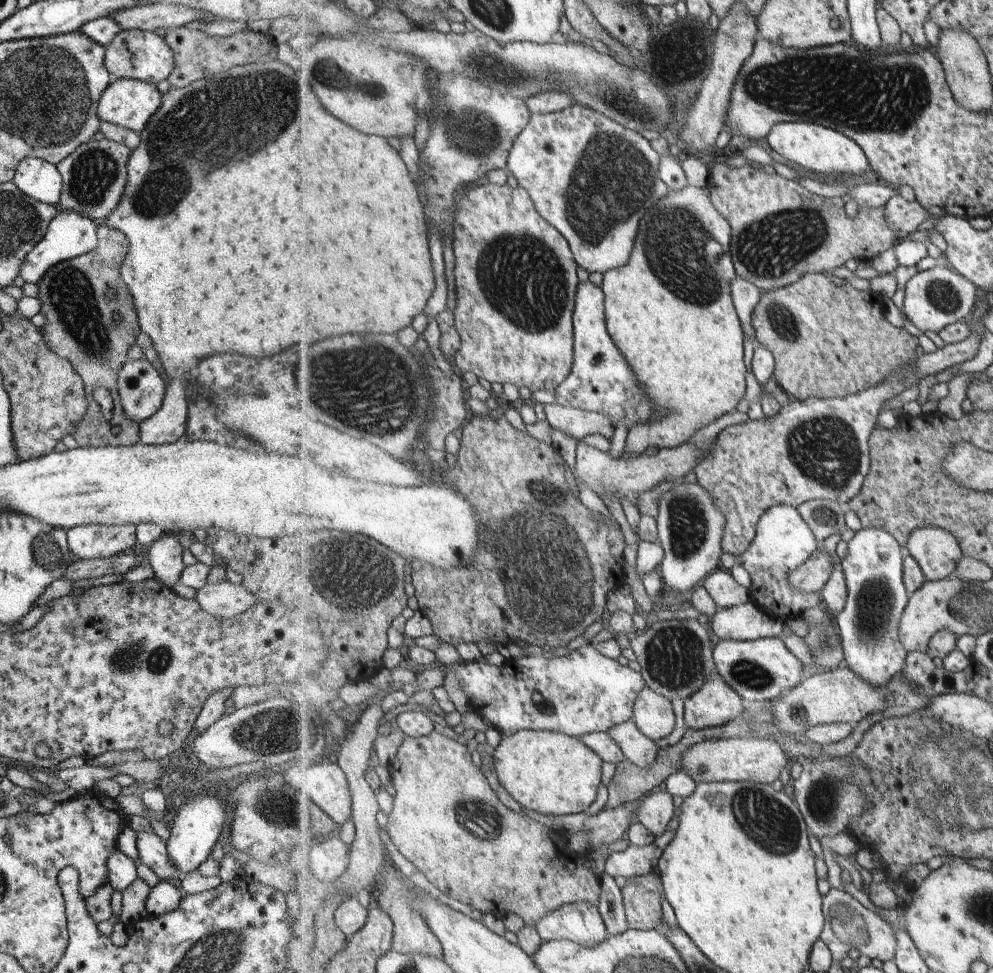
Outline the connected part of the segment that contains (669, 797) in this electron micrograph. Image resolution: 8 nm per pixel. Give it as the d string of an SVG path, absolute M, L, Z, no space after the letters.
M668 790L649 793L637 805L638 820L657 837L666 834L665 828L667 828L667 824L673 820L673 816L677 816L675 812L679 812L679 801Z

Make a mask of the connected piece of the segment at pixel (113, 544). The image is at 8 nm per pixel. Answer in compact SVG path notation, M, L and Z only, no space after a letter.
M79 525L66 529L66 545L77 559L104 559L136 544L135 525Z

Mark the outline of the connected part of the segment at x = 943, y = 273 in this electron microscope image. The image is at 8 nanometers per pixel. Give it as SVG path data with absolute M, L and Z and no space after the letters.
M937 265L913 275L905 286L903 312L923 333L940 333L953 323L968 320L977 300L976 285L951 266Z

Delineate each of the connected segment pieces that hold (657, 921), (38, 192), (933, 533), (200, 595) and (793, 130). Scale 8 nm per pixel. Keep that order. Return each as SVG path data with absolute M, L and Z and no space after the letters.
M654 873L628 878L622 888L631 929L657 929L663 922L663 896Z
M39 157L22 158L15 167L12 183L24 194L37 202L57 204L62 180L59 172Z
M939 527L915 530L910 536L906 552L918 560L929 581L953 576L965 556L958 538Z
M226 580L220 584L205 583L194 598L201 609L219 618L231 618L257 604L256 596L245 587Z
M779 123L771 129L766 140L770 148L783 158L822 174L836 172L861 176L871 167L866 152L851 137L817 123Z

